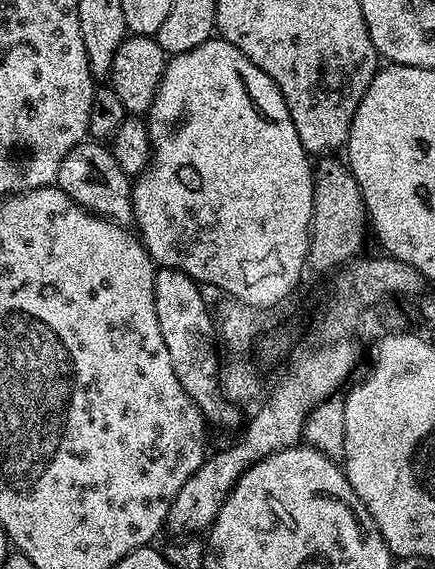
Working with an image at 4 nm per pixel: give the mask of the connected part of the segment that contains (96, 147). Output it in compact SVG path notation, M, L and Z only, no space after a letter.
M85 138L80 144L74 145L66 158L62 158L62 166L58 166L55 183L55 187L61 188L87 212L125 226L133 223L132 186L133 181L124 173L122 166L118 166L111 147L91 138Z

